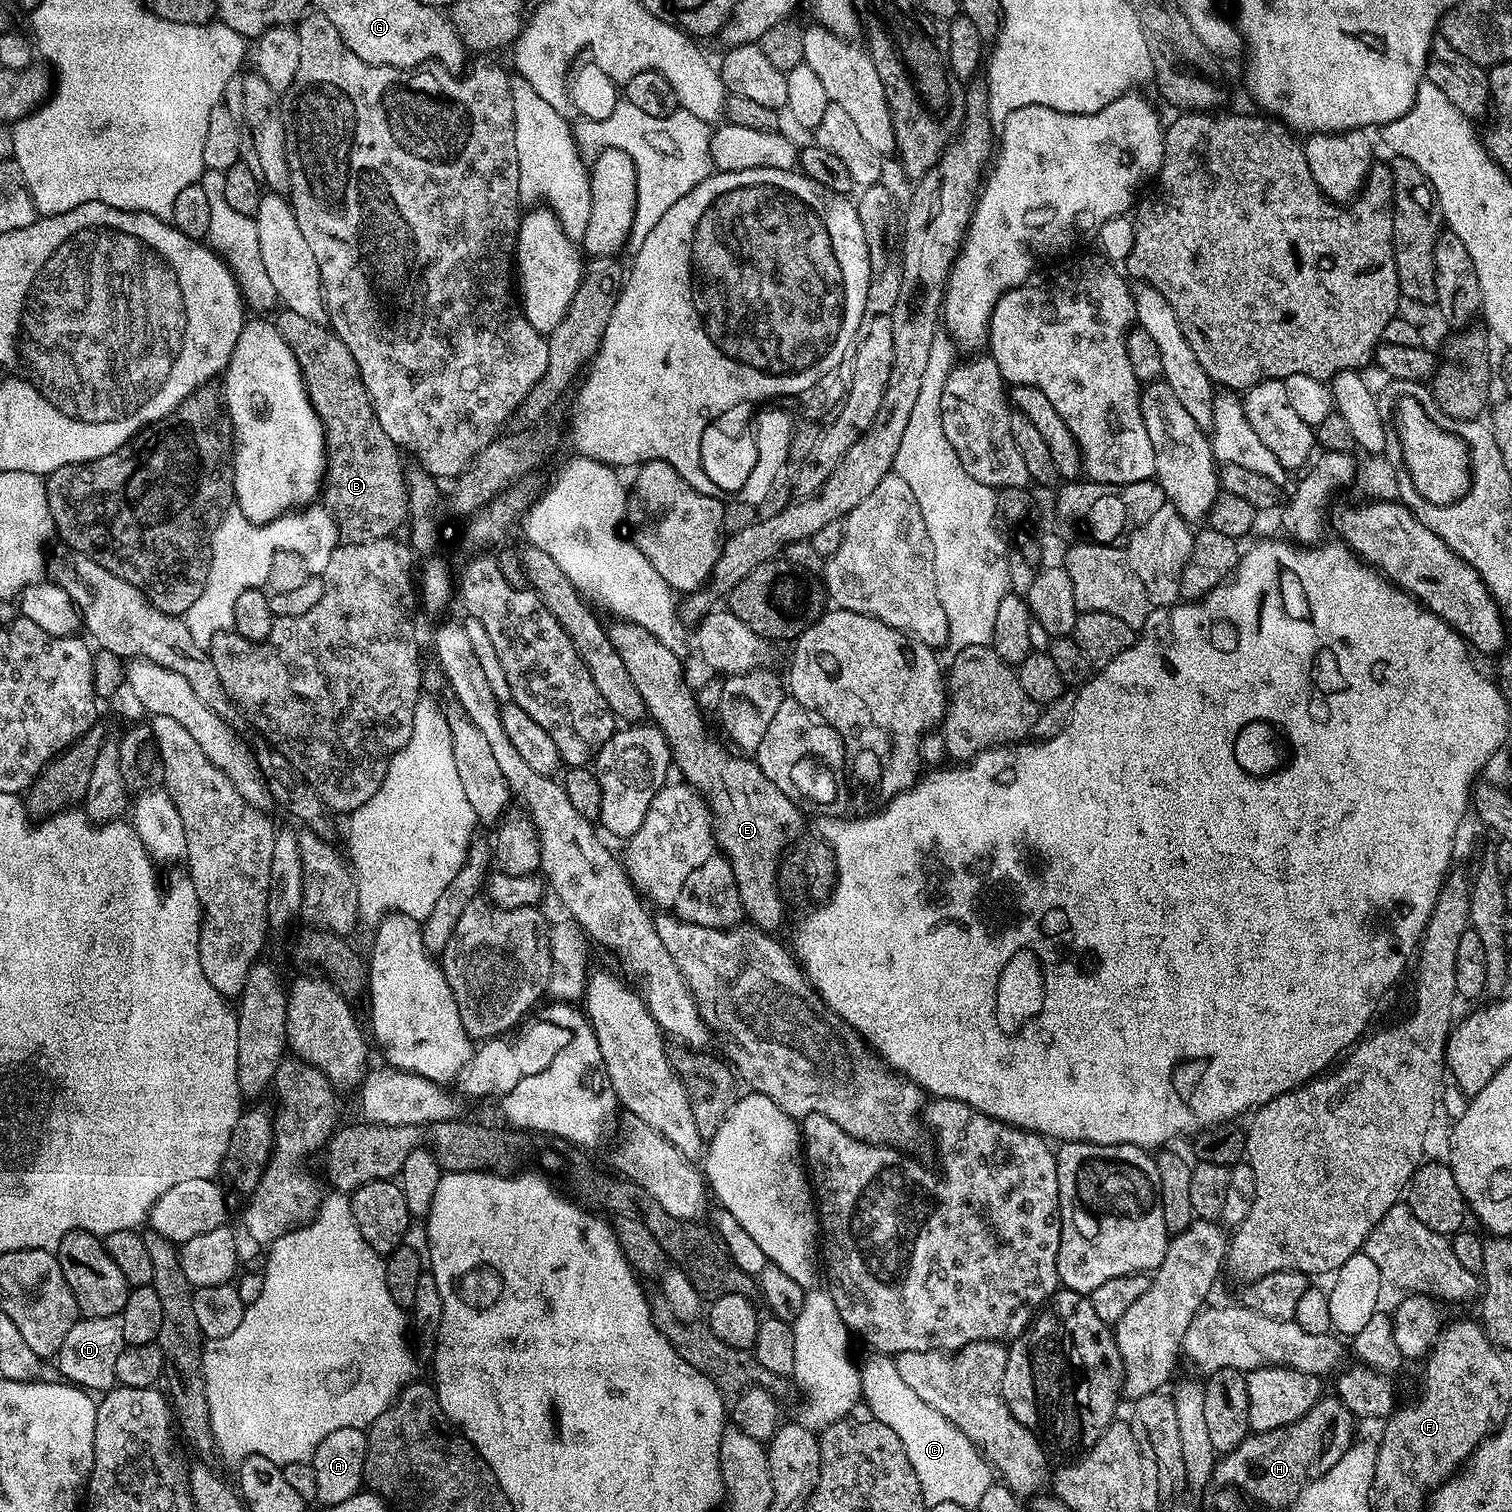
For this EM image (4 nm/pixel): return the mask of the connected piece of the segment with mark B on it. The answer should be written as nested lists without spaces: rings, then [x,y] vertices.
[[[292,311],[281,313],[280,334],[298,358],[308,397],[324,423],[328,466],[322,500],[336,521],[339,535],[349,544],[361,544],[399,533],[400,523],[409,519],[406,468],[400,465],[402,452],[378,426],[354,358],[331,327]]]

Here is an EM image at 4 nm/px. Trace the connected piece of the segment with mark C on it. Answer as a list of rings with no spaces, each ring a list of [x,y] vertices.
[[[883,1354],[869,1355],[865,1364],[859,1365],[860,1391],[863,1403],[868,1403],[871,1419],[880,1420],[902,1442],[906,1450],[906,1458],[910,1458],[910,1466],[914,1466],[914,1474],[918,1474],[918,1486],[922,1486],[924,1501],[929,1506],[942,1502],[958,1502],[958,1506],[966,1506],[975,1510],[978,1502],[982,1502],[982,1494],[994,1482],[994,1472],[987,1460],[980,1454],[980,1449],[951,1424],[934,1406],[926,1406],[902,1377],[896,1373],[896,1362],[891,1356]]]

